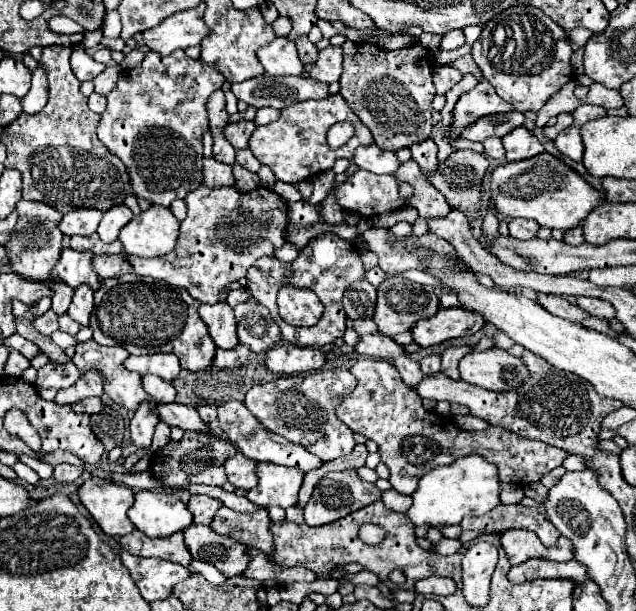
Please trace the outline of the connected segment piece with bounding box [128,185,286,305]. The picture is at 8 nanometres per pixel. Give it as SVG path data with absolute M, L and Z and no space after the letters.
M200 185L198 189L194 189L194 193L186 195L186 205L188 205L188 215L180 223L180 237L176 241L176 247L170 253L156 259L128 255L128 261L134 265L136 275L152 277L156 281L166 281L172 287L182 287L200 303L208 303L208 305L220 303L220 293L226 285L244 277L246 271L254 265L254 261L258 261L260 257L264 255L274 257L274 251L286 243L284 239L286 203L272 189L260 187L260 189L252 189L250 193L238 193L234 185L214 187L214 189L208 185Z

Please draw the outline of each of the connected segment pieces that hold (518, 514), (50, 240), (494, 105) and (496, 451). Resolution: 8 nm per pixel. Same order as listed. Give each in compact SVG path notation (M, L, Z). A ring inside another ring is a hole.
M496 505L490 513L482 517L464 517L460 527L464 531L482 531L482 533L502 533L510 527L520 527L534 531L538 539L550 547L554 541L558 541L560 533L558 529L536 509L536 507L526 507L526 505Z
M24 199L18 201L16 213L20 215L18 225L16 225L10 241L4 245L10 255L10 267L26 279L44 281L50 277L52 267L58 261L58 255L62 249L62 233L58 229L62 213L58 213L54 207L50 207L46 203L24 201Z
M482 77L474 89L470 89L468 93L464 93L458 99L458 103L454 107L454 123L452 123L450 137L452 139L460 137L460 129L464 129L466 125L474 123L476 119L480 119L484 115L506 113L512 109L514 107L508 101L502 101L498 97L498 93L494 93L494 87L490 85L490 81L486 81Z
M358 359L350 373L358 379L358 385L336 409L336 415L352 431L358 431L378 443L378 453L382 457L382 463L388 465L390 483L398 493L412 495L424 473L440 465L450 465L458 457L468 457L474 453L482 455L486 461L498 467L500 481L514 485L538 481L544 473L562 465L566 457L566 451L558 447L530 441L502 427L488 425L484 431L464 431L456 427L456 423L448 419L444 421L434 411L426 411L422 407L422 399L418 397L416 389L410 389L394 369L394 365L388 361ZM426 439L438 445L438 453L430 453L426 449Z

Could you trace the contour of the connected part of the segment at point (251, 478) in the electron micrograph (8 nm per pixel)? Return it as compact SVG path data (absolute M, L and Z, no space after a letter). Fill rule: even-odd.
M236 453L234 457L230 457L230 459L224 463L228 481L230 481L234 487L240 487L240 489L246 489L246 491L250 491L252 485L258 481L256 467L258 467L258 463L256 463L256 461L250 461L250 459L244 457L242 453Z

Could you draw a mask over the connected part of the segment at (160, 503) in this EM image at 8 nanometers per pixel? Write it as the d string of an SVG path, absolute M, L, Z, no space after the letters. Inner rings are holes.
M138 491L128 517L148 537L168 537L192 525L188 507L180 499L164 501L164 491Z

